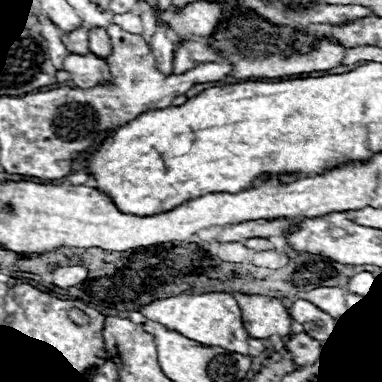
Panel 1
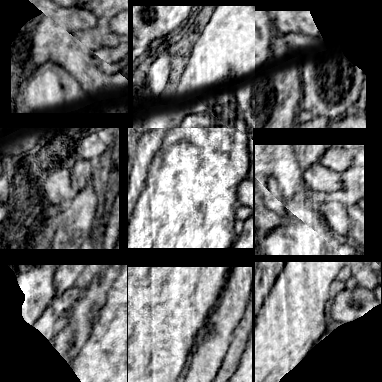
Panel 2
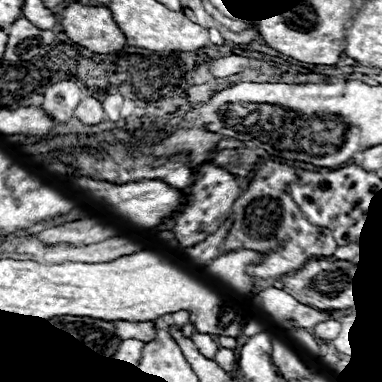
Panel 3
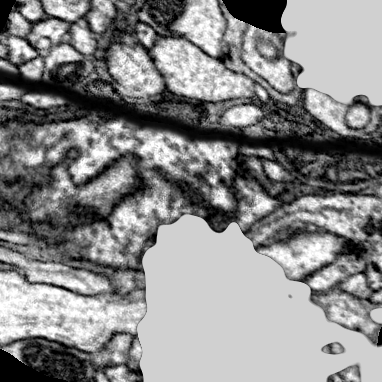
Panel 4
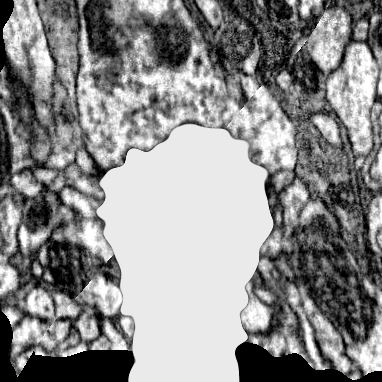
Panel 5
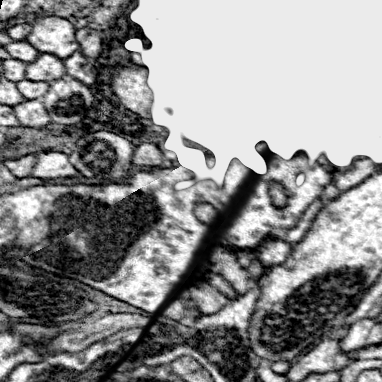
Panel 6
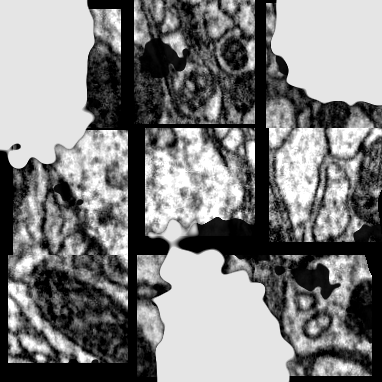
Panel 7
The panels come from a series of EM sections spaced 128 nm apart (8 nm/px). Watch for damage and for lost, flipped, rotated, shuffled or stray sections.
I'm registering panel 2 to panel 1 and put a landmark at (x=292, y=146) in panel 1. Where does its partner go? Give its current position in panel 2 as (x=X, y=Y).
(x=149, y=293)

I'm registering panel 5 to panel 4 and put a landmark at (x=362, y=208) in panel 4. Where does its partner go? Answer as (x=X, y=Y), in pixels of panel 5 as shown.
(x=287, y=306)

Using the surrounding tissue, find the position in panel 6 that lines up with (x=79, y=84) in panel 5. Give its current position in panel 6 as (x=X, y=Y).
(x=127, y=301)

